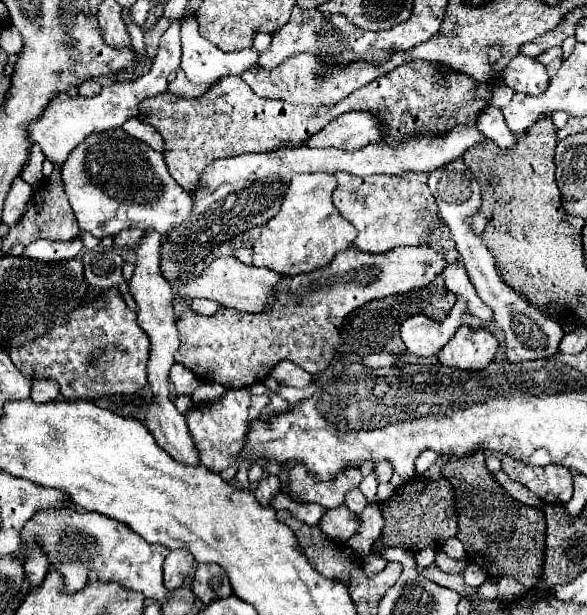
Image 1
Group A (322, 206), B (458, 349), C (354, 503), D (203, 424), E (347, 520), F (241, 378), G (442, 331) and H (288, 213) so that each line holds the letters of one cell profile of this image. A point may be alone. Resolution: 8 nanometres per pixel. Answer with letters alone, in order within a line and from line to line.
A H
B
C
D
E
F
G

